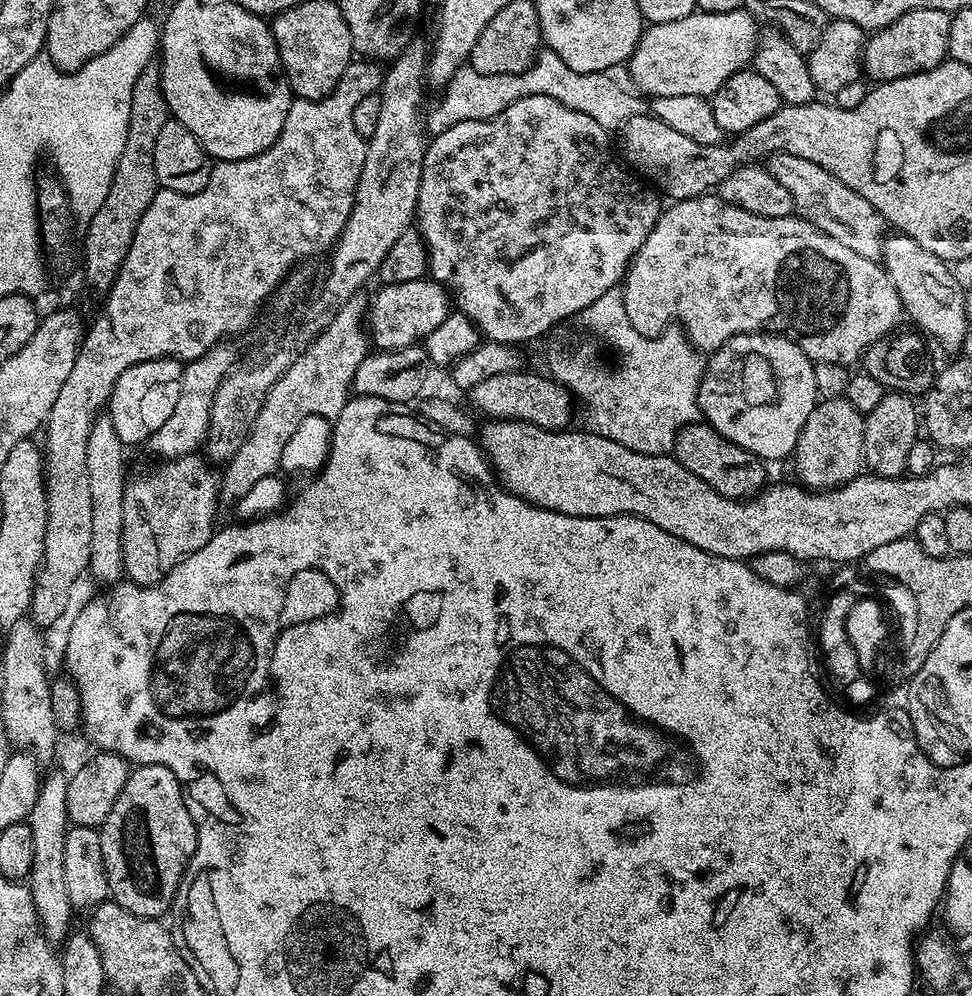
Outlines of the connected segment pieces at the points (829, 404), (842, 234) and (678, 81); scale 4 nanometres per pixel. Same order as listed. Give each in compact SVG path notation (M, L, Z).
M820 400L816 409L806 418L794 453L799 483L809 490L835 490L861 475L864 456L865 413L858 411L850 401Z
M774 152L767 157L766 167L771 176L778 178L778 182L782 182L786 190L790 190L792 207L800 219L814 225L819 232L842 242L842 246L850 246L850 250L854 250L854 254L862 254L862 258L875 261L881 259L886 225L883 218L874 210L874 206L870 206L870 202L862 198L862 194L854 194L854 190L838 182L834 174L794 154Z
M748 10L727 12L726 14L714 14L713 12L694 11L686 18L678 18L674 22L662 22L661 24L648 24L632 56L626 61L626 69L632 75L636 83L635 91L648 98L658 96L677 96L678 94L690 94L711 98L736 72L741 71L751 61L756 53L758 39L758 23Z

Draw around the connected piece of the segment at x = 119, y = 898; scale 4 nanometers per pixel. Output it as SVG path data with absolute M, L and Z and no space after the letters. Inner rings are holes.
M142 764L133 767L122 794L118 794L118 802L114 802L114 810L110 810L106 822L100 825L98 831L111 899L118 906L130 910L130 914L163 917L163 912L165 915L175 905L176 892L196 852L196 823L192 821L180 779L166 766Z

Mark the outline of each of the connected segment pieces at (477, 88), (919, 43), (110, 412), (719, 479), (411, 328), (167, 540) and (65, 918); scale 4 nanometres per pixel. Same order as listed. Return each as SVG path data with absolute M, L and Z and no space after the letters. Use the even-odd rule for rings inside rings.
M547 50L541 51L524 72L482 74L471 66L465 66L456 71L439 93L440 101L437 102L436 109L426 116L426 124L433 133L437 133L450 126L458 126L458 122L489 120L506 110L506 106L518 102L518 98L549 96L562 106L570 106L570 110L590 114L590 118L594 118L594 122L598 122L602 130L616 134L632 116L645 115L646 104L643 104L645 101L639 95L631 91L623 92L610 77L611 75L603 72L578 74L578 70L570 70L570 66L566 66L566 62L558 58L558 54Z
M911 8L893 24L877 28L864 41L862 72L872 82L883 82L902 78L910 74L925 72L945 63L950 42L952 16L933 8Z
M165 358L138 362L130 366L130 370L122 370L118 382L114 382L114 390L106 405L106 414L111 417L114 430L125 446L147 445L149 438L162 430L162 422L166 422L170 414L174 414L174 402L178 402L176 389L180 382L181 367L181 361Z
M697 422L685 427L675 438L672 455L680 465L698 478L702 478L716 493L732 499L747 499L761 491L766 478L767 465L753 452L730 442L714 431L711 425Z
M421 278L414 282L384 284L370 300L366 312L366 324L370 329L371 339L380 350L409 348L435 330L448 317L450 296L443 284L437 284L431 278Z
M203 455L179 456L161 465L137 480L129 479L124 490L124 570L127 579L142 588L151 588L166 578L178 561L210 542L217 527L216 508L221 507L220 476Z
M52 772L49 776L47 773L40 782L38 802L34 802L34 810L30 810L26 821L34 834L34 862L30 877L32 901L36 906L42 930L53 942L63 941L69 935L74 915L70 894L66 894L66 873L63 871L66 834L70 827L66 814L67 790L68 776L65 773Z

